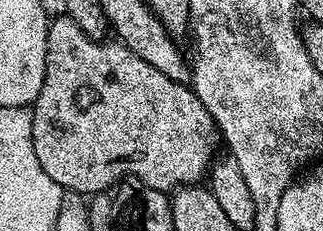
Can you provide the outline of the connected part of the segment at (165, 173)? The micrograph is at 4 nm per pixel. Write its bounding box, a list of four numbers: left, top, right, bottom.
[30,16,214,194]

